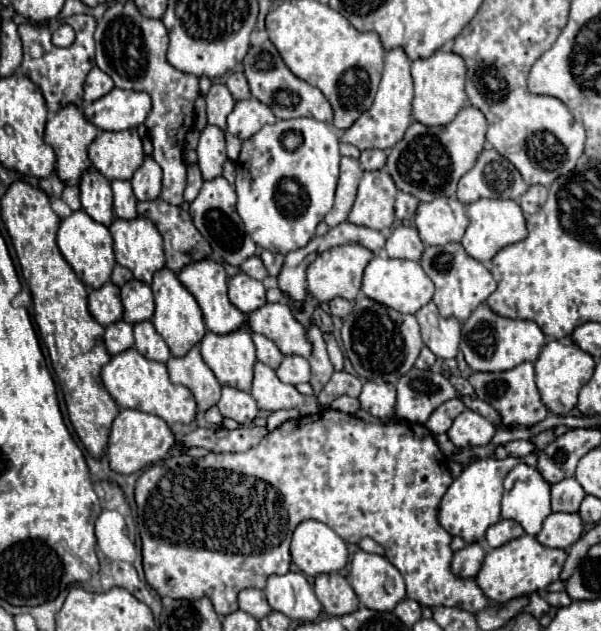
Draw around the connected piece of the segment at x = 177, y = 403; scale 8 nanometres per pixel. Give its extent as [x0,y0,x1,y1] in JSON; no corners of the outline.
[101,349,197,425]

